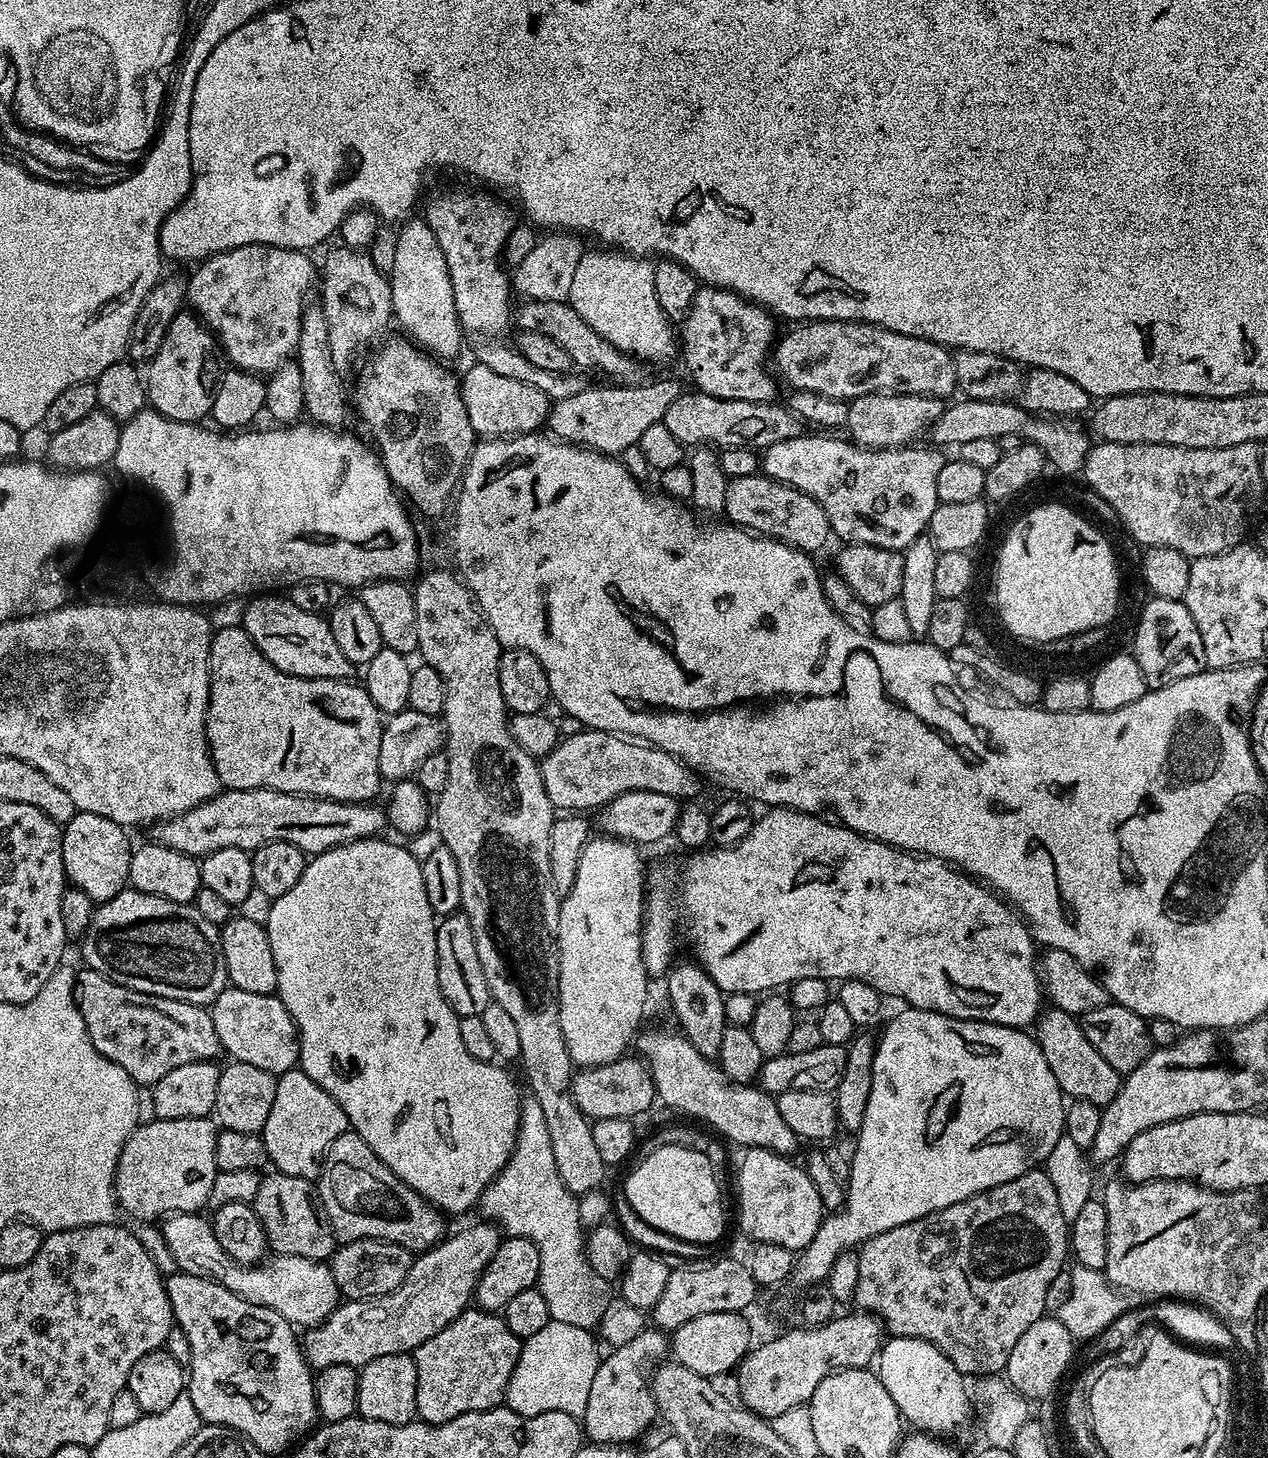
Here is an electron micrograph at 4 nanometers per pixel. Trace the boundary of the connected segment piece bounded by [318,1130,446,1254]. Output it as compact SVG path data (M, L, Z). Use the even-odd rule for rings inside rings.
M351 1130L334 1138L330 1150L324 1155L324 1166L318 1181L318 1202L324 1207L324 1215L328 1218L328 1225L337 1241L349 1240L385 1240L408 1249L413 1254L428 1251L429 1248L440 1243L446 1235L444 1229L445 1213L436 1208L429 1200L424 1200L406 1182L402 1182L386 1167L362 1142L362 1138Z

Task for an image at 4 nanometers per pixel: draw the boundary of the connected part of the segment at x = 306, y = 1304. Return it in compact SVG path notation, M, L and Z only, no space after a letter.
M213 1238L210 1240L210 1266L203 1275L226 1286L226 1290L254 1306L266 1306L282 1314L282 1318L286 1318L289 1324L304 1330L313 1324L321 1324L335 1310L336 1305L341 1303L340 1287L334 1282L332 1269L327 1263L279 1254L271 1258L251 1266L240 1264L230 1258L222 1246L218 1246L218 1238Z

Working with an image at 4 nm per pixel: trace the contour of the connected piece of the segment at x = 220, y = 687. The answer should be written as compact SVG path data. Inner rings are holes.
M242 626L224 628L215 633L208 654L208 709L206 710L206 738L208 750L212 754L212 768L218 774L221 785L228 790L254 790L269 788L279 792L294 792L298 796L319 796L322 800L340 800L343 804L363 804L375 801L376 791L382 785L378 750L382 742L382 713L374 706L366 687L348 680L307 680L301 676L291 676L278 670L254 646L252 639Z

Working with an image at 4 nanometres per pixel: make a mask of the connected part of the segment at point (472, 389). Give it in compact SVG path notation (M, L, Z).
M477 362L472 366L464 380L462 376L462 395L473 433L484 438L503 438L521 432L537 431L547 421L550 399L537 386L511 382L509 378L502 377Z

